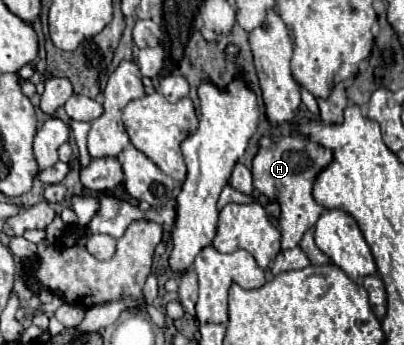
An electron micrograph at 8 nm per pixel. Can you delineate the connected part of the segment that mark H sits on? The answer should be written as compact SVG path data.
M263 136L259 140L259 150L253 156L253 186L267 196L267 200L279 204L279 230L283 234L281 238L281 250L295 248L301 240L301 236L311 228L321 212L325 210L319 206L311 192L315 184L315 176L333 160L331 150L321 148L319 144L301 138L301 136Z

